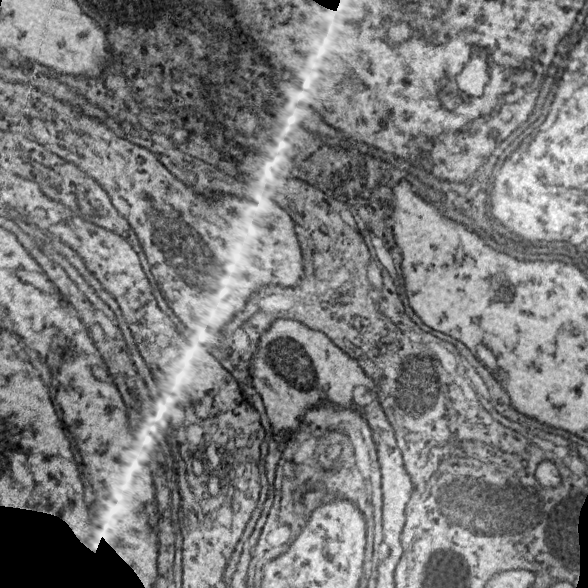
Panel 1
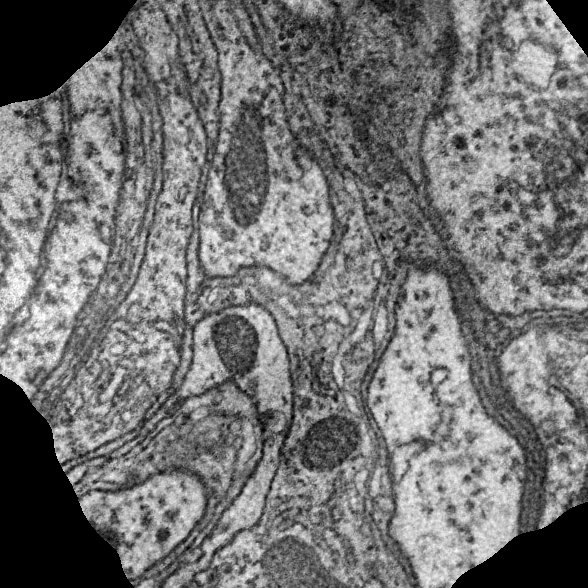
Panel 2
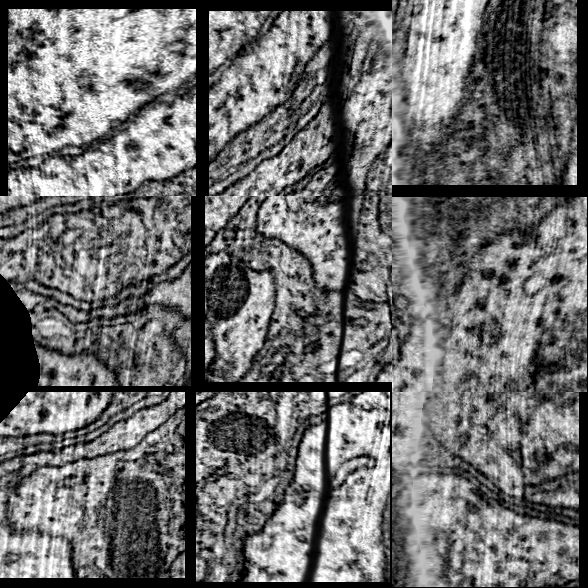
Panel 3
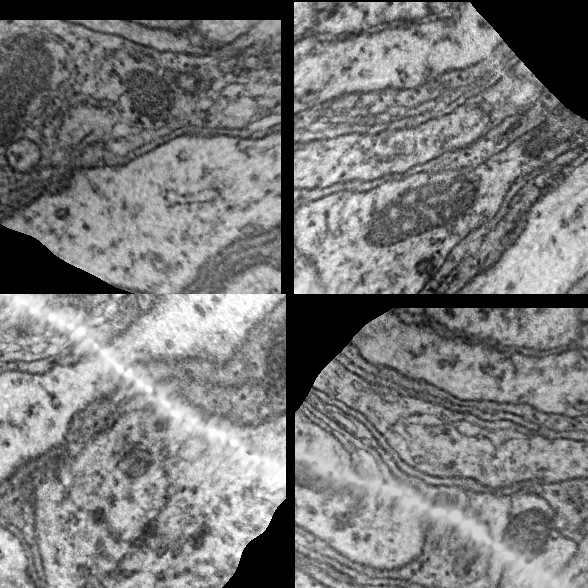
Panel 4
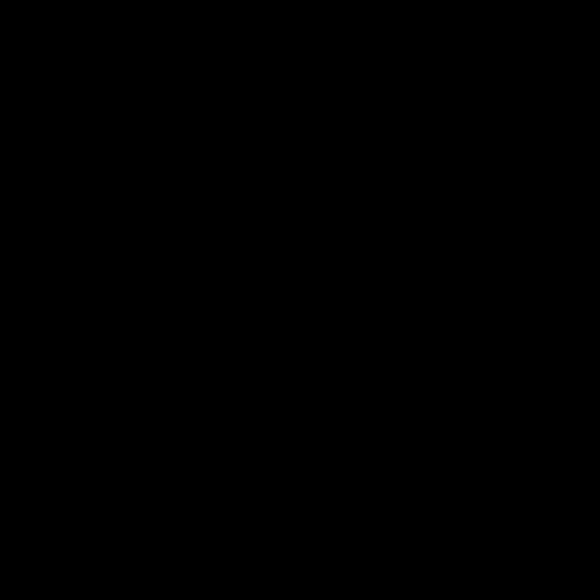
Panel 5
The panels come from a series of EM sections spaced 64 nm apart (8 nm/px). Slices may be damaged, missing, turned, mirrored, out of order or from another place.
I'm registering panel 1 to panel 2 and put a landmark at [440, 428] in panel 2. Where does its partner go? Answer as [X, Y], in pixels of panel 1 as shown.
[496, 297]

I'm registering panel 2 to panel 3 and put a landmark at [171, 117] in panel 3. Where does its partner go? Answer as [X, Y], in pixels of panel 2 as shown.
[69, 235]

